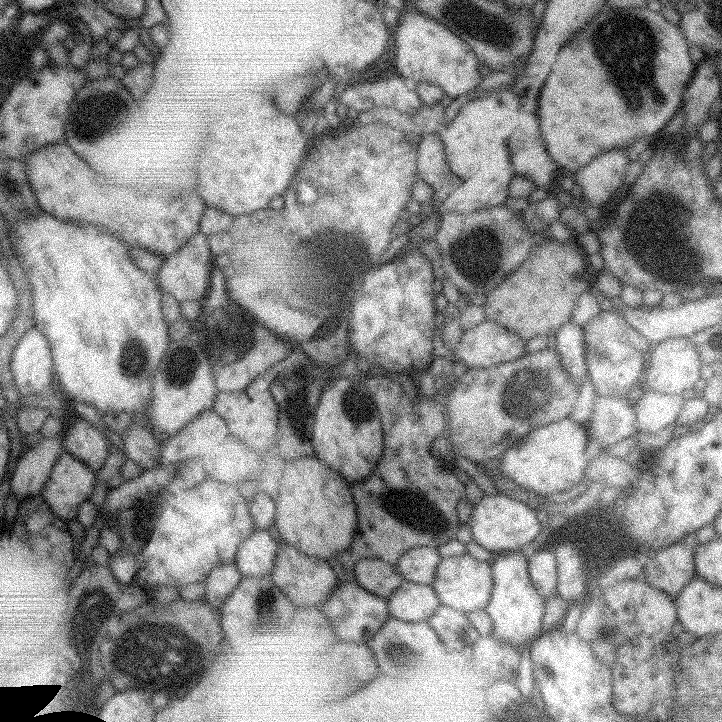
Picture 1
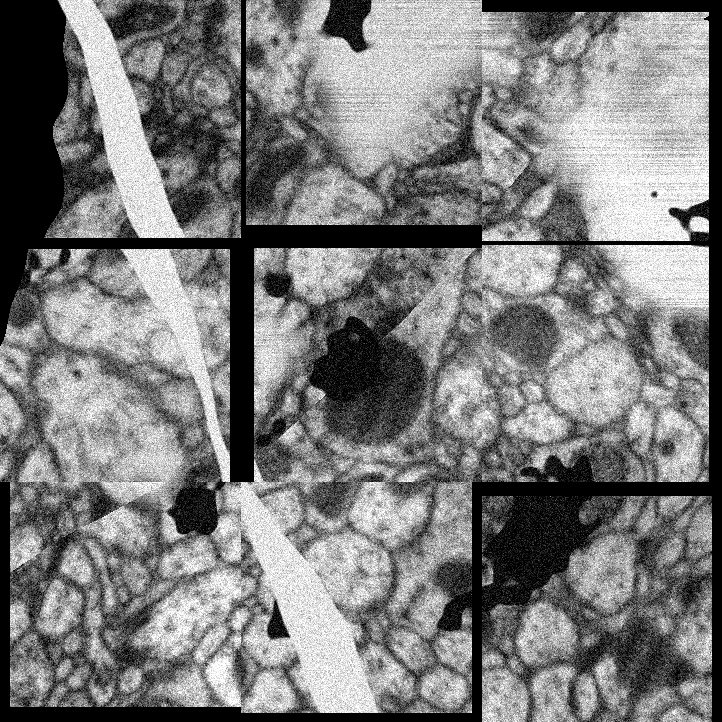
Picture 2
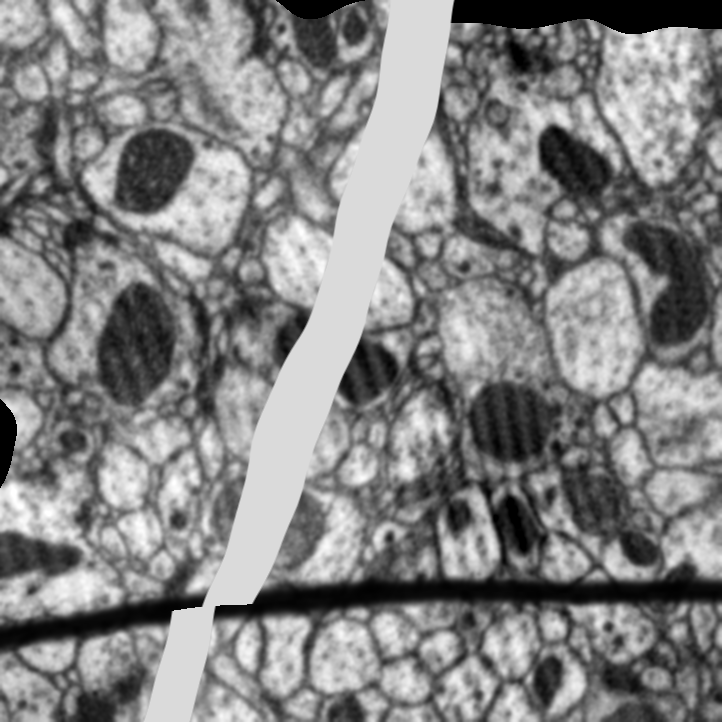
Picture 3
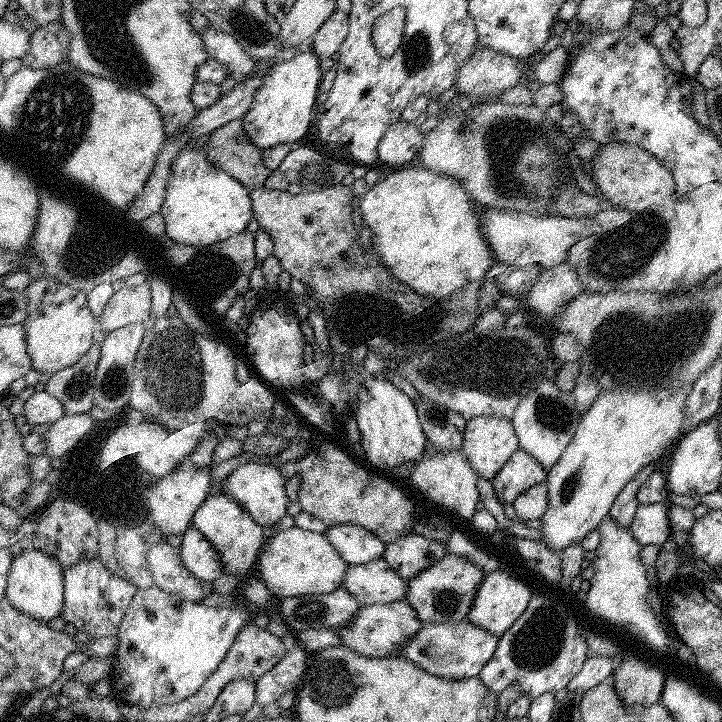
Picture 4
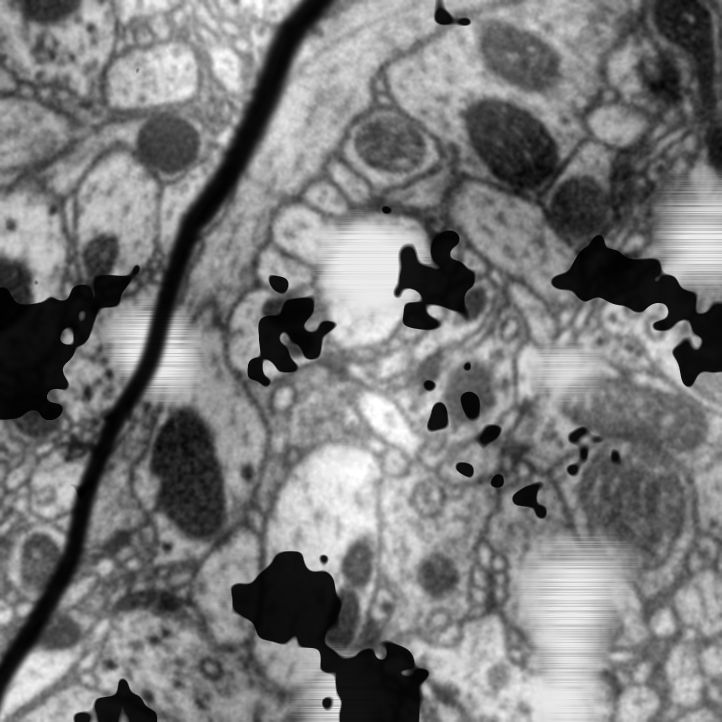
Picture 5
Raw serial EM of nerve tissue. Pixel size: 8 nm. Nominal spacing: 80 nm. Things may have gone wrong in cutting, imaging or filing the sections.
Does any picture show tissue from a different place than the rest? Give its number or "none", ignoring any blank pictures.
5

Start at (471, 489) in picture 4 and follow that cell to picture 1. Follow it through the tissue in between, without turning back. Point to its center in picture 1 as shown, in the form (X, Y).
(317, 513)

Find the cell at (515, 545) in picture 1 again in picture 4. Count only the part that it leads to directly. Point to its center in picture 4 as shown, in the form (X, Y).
(260, 488)

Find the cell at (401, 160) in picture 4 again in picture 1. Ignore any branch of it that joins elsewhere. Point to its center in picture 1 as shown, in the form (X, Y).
(289, 95)

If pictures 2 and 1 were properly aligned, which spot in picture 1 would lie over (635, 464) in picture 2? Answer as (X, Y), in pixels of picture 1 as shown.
(570, 373)

